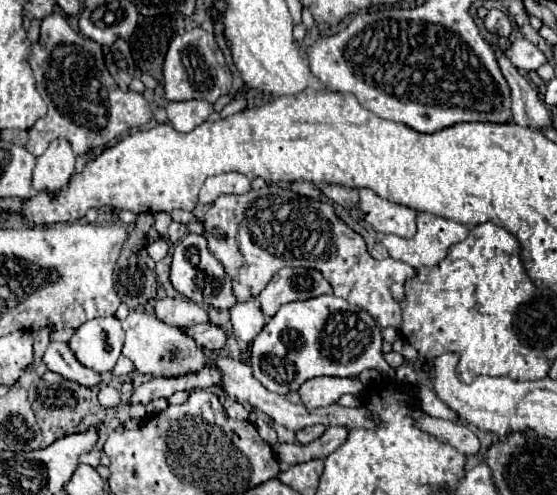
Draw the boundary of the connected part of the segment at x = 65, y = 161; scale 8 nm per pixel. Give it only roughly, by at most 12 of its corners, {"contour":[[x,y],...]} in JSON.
{"contour":[[68,140],[36,158],[32,186],[58,192],[74,174]]}

